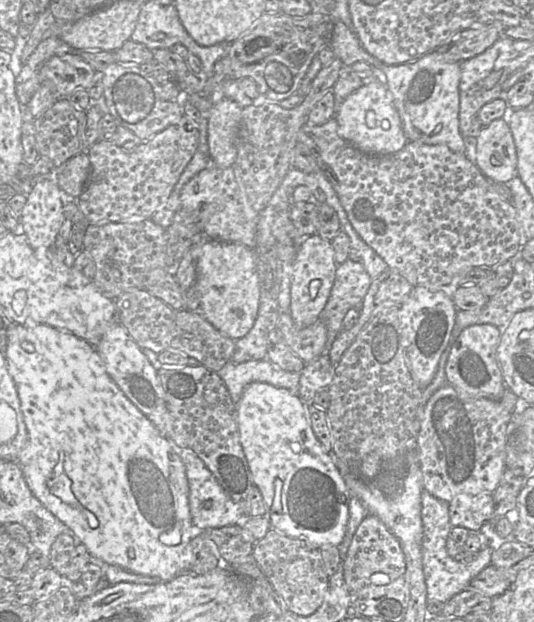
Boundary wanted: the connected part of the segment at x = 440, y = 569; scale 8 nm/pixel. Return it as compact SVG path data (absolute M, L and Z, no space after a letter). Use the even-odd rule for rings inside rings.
M423 490L421 494L421 520L423 526L422 560L427 601L441 601L445 603L454 595L469 588L470 582L486 567L491 565L492 548L483 547L475 558L467 563L457 561L447 552L447 539L452 525L449 516L449 503L436 498Z

